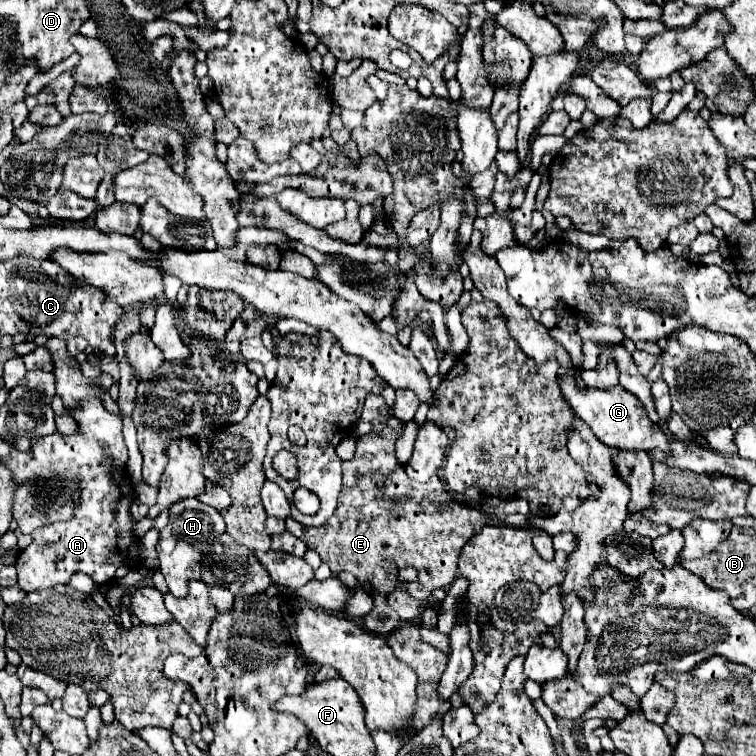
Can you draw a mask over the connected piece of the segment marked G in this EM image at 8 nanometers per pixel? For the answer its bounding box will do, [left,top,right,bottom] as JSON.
[560,370,670,454]

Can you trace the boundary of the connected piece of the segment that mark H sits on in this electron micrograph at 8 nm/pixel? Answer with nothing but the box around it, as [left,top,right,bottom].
[156,498,226,596]

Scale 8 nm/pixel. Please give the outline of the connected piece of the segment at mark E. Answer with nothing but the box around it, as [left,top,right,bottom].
[286,422,550,636]

